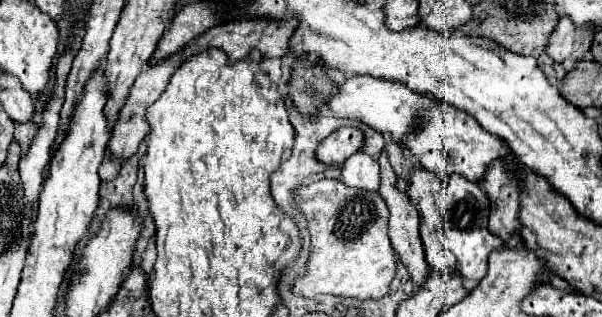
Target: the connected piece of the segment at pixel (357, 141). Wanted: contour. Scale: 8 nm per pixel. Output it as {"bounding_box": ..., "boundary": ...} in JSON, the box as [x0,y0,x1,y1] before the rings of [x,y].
{"bounding_box":[317,126,365,166],"boundary":[[[355,126],[339,128],[317,146],[317,158],[323,164],[339,166],[349,156],[353,156],[355,152],[359,152],[363,148],[363,140],[365,140],[363,130],[359,130]]]}

